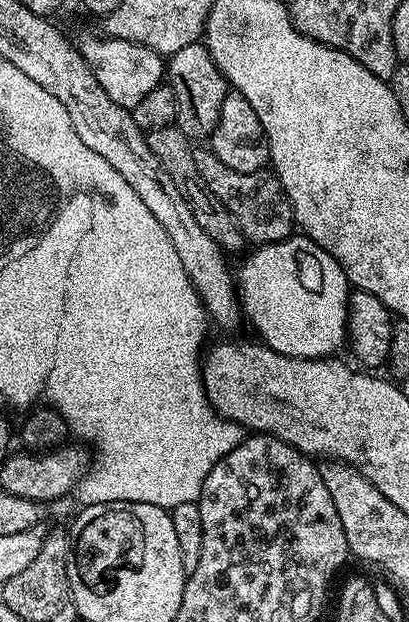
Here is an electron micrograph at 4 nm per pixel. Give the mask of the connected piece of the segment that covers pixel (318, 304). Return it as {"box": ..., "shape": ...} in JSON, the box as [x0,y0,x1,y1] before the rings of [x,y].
{"box":[236,234,352,360],"shape":[[[301,234],[275,244],[255,247],[250,251],[254,252],[247,251],[241,257],[242,265],[236,268],[236,287],[243,317],[258,331],[257,339],[288,358],[301,360],[330,358],[338,354],[341,348],[345,349],[348,344],[346,310],[350,307],[352,285],[336,258],[332,258],[332,254]]]}

